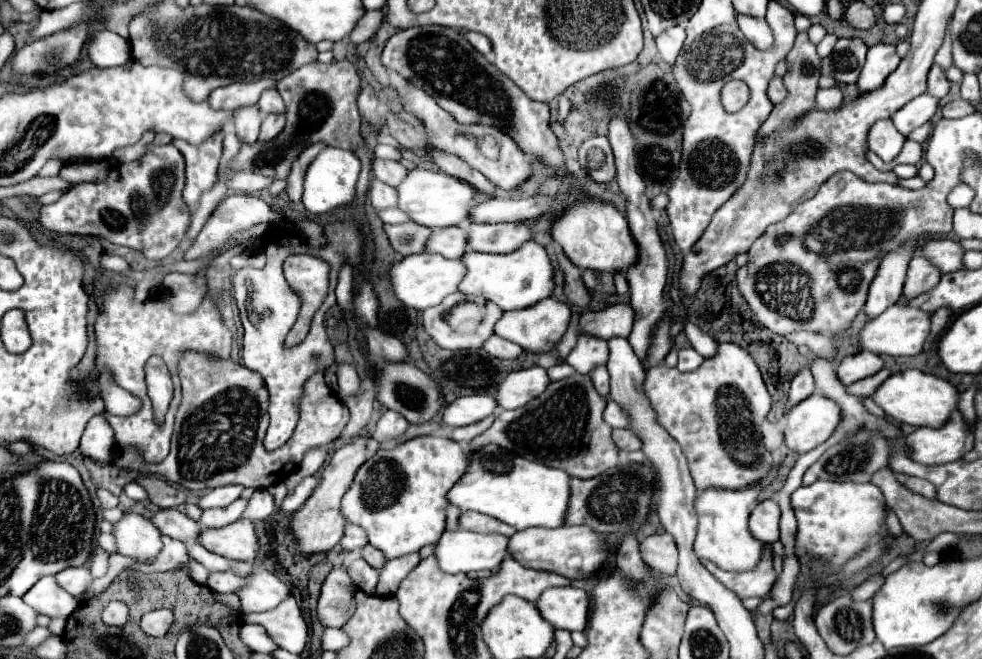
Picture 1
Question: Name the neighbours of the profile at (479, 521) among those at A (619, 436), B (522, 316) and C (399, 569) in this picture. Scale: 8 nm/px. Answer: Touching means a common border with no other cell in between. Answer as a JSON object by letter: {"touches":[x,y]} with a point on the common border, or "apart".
{"A":"apart","B":"apart","C":"apart"}

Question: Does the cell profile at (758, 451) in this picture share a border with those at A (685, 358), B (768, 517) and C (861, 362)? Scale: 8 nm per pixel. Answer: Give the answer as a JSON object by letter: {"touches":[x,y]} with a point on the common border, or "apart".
{"A":{"touches":[689,371]},"B":"apart","C":"apart"}

